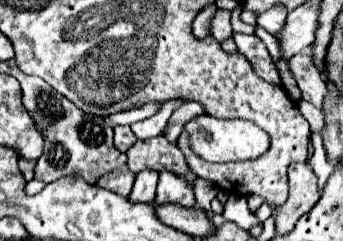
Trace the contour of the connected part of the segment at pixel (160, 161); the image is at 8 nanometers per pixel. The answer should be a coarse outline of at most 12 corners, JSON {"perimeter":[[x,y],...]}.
{"perimeter":[[163,136],[137,140],[127,150],[127,166],[175,170],[191,184],[183,152]]}

